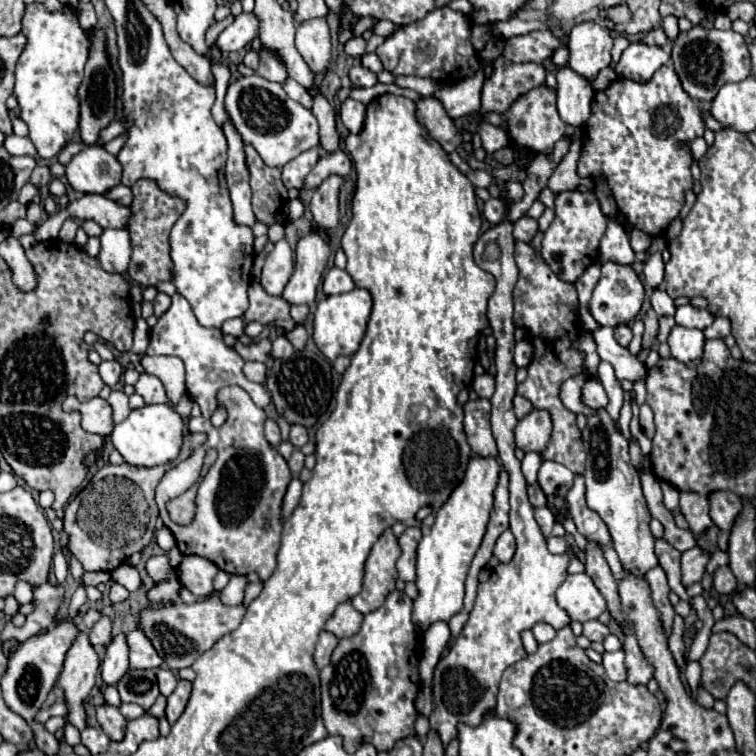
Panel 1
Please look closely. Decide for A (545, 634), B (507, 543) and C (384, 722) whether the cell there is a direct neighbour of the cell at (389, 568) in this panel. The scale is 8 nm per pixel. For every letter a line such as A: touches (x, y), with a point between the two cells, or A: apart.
A: apart
B: apart
C: touches (381, 604)

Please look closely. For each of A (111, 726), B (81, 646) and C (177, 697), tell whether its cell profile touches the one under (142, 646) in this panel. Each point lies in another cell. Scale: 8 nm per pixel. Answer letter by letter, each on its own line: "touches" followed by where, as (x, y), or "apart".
A: apart
B: apart
C: apart

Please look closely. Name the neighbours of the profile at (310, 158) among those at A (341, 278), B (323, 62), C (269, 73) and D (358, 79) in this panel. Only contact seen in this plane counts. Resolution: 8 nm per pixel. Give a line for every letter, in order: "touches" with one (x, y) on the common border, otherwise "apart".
A: apart
B: apart
C: apart
D: apart

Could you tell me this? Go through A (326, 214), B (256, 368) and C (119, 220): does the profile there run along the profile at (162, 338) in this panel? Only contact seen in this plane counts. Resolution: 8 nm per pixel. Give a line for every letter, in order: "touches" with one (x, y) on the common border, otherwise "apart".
A: apart
B: touches (247, 377)
C: apart

